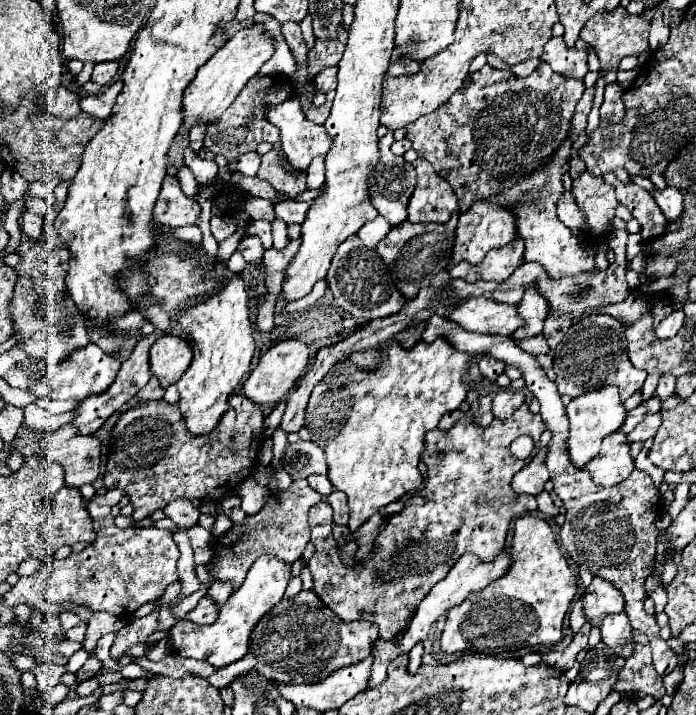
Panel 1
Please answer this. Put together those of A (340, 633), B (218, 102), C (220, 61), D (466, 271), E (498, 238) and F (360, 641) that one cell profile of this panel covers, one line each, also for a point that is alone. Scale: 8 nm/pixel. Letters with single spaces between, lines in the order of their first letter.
A F
B C
D
E

